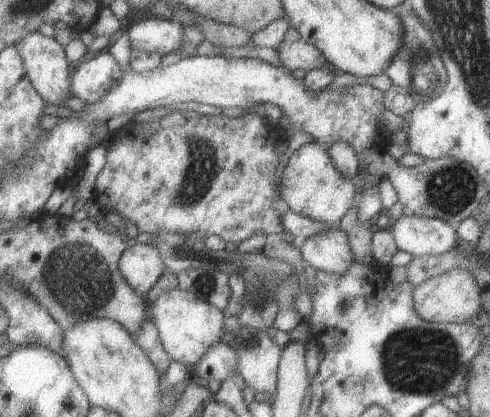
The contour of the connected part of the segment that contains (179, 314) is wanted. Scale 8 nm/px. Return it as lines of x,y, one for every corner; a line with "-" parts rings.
180,288
164,291
156,303
149,304
147,317
156,321
160,339
173,359
185,363
192,370
202,363
208,351
225,341
226,311

